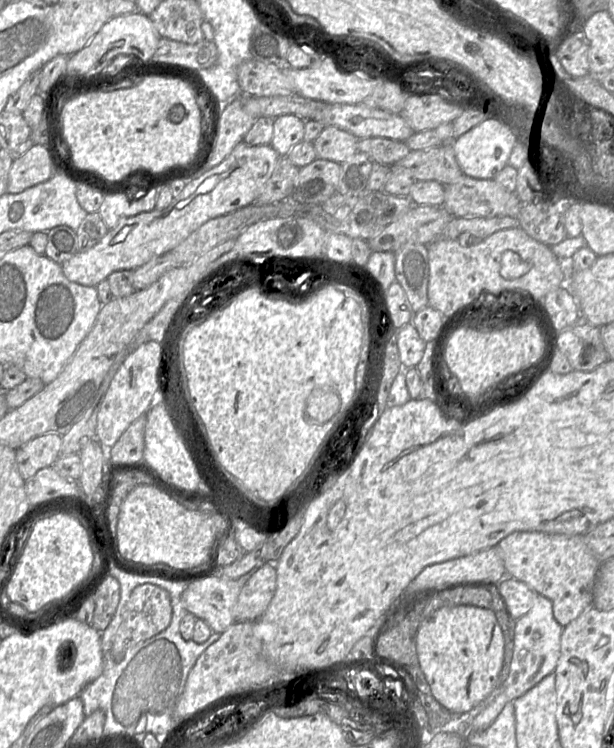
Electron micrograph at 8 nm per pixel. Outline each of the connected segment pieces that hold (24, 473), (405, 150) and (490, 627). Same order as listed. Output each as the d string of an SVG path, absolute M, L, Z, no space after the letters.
M45 434L37 436L16 450L19 472L25 481L39 470L53 466L60 456L62 436Z
M388 138L359 139L358 151L368 155L376 164L393 166L411 151L405 142Z
M472 605L441 608L421 623L415 646L432 695L448 710L467 713L495 688L503 666L504 636L492 610Z

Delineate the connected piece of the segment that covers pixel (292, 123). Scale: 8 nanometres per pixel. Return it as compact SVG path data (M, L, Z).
M282 115L274 119L272 148L285 157L293 146L303 141L305 120L295 115Z

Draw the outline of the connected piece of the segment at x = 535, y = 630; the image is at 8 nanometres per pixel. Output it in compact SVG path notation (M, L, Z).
M534 594L531 610L514 621L513 654L507 679L502 684L502 691L489 706L468 722L467 732L487 729L508 702L514 702L545 676L554 672L560 657L562 631L563 627L554 618L551 601L540 594Z

